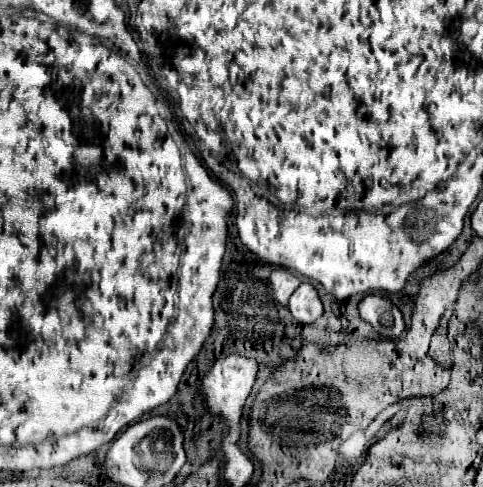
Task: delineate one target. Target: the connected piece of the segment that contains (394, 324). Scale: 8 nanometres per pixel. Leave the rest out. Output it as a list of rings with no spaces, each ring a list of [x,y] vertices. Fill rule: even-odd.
[[[369,294],[359,304],[359,314],[365,322],[373,326],[385,338],[399,338],[405,332],[405,322],[401,310],[383,296]]]

